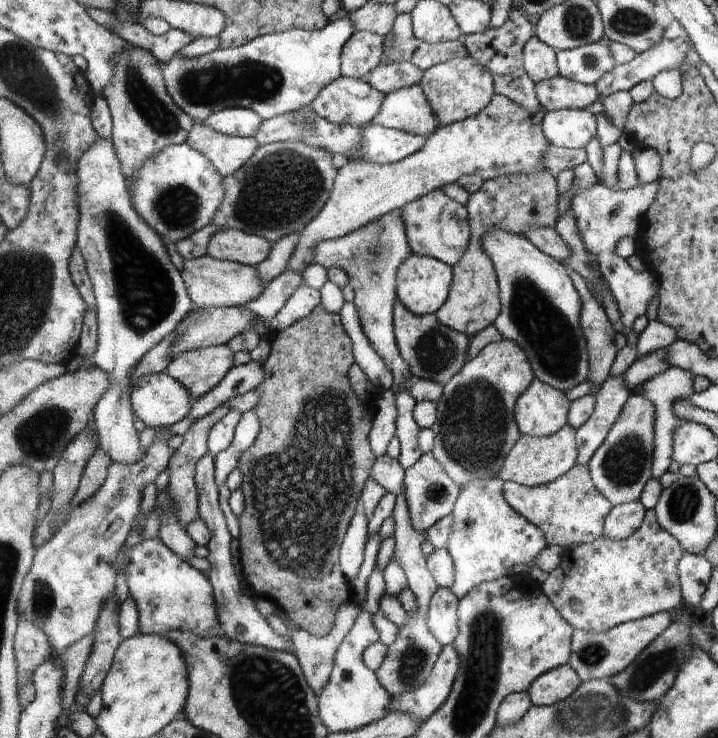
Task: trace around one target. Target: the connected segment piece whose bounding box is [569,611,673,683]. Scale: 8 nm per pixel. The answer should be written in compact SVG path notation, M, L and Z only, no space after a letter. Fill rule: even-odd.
M665 611L634 621L627 621L625 624L620 624L605 632L587 632L577 629L572 636L572 656L569 664L583 683L597 679L610 679L613 675L623 672L672 624L671 614Z

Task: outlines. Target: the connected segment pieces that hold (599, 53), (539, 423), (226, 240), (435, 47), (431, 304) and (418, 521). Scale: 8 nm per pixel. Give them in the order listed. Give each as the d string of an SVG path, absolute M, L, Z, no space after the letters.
M605 38L597 42L558 51L560 74L580 83L596 85L619 65Z
M535 379L516 404L516 421L524 435L548 437L568 424L571 401L565 391Z
M221 229L209 243L209 255L256 267L272 254L273 244L262 236L237 229Z
M462 39L440 43L422 42L421 46L414 52L411 62L426 71L455 57L465 56L469 56L468 48Z
M413 253L400 266L398 272L397 284L399 300L417 316L436 314L449 300L452 292L453 279L453 267L449 266L446 262Z
M432 452L424 453L415 466L406 470L404 487L412 525L417 532L425 534L442 518L452 514L461 490L461 487L448 475L446 468Z

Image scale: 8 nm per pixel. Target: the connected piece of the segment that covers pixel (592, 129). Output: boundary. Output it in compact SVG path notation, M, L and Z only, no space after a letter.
M588 110L548 111L541 124L551 146L585 149L597 136L597 118Z

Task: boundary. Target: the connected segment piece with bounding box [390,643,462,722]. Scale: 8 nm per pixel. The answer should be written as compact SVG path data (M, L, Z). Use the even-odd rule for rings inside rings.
M453 643L444 646L428 682L400 699L392 698L390 712L408 712L423 722L428 721L451 696L461 662L460 652Z

